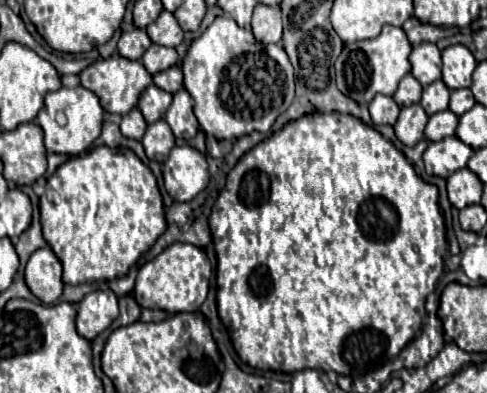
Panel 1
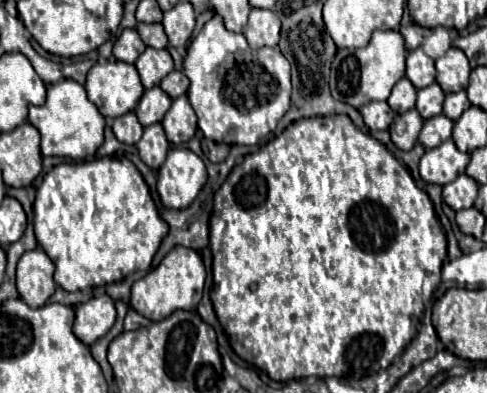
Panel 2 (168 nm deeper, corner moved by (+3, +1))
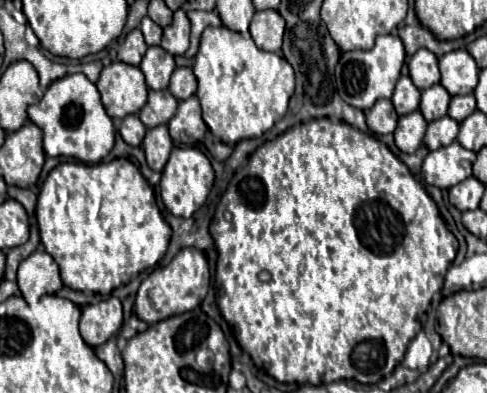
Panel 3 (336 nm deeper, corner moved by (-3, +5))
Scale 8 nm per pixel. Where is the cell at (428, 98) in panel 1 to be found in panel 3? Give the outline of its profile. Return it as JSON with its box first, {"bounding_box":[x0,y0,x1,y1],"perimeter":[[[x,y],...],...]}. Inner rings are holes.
{"bounding_box":[419,84,449,122],"perimeter":[[[435,84],[427,90],[421,92],[421,104],[419,104],[419,112],[423,114],[423,118],[427,122],[433,122],[433,120],[439,120],[447,114],[447,108],[449,108],[449,92],[441,86],[441,84]]]}

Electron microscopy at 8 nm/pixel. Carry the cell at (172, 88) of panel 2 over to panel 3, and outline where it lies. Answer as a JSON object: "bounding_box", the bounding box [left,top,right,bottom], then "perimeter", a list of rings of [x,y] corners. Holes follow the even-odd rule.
{"bounding_box":[169,68,197,100],"perimeter":[[[177,68],[169,82],[169,92],[177,100],[187,100],[197,92],[197,78],[191,68]]]}

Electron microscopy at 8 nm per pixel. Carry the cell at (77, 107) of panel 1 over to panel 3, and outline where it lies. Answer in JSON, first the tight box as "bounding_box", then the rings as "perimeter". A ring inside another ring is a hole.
{"bounding_box":[27,74,115,162],"perimeter":[[[71,74],[55,80],[39,104],[27,108],[29,120],[43,130],[47,156],[65,156],[81,162],[101,162],[115,144],[113,120],[105,114],[99,90],[85,74]]]}

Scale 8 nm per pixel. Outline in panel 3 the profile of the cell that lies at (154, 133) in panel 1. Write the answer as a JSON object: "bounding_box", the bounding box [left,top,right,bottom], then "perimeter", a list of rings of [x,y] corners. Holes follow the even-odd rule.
{"bounding_box":[141,126,173,172],"perimeter":[[[157,126],[157,128],[147,130],[147,136],[145,136],[141,148],[145,152],[149,168],[155,172],[161,172],[163,166],[167,164],[167,156],[171,154],[171,148],[173,148],[167,126]]]}

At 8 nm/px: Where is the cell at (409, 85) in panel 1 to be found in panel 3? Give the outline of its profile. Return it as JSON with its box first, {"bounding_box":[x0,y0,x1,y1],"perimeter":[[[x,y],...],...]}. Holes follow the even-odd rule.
{"bounding_box":[391,76,419,116],"perimeter":[[[401,76],[397,86],[395,86],[395,92],[391,96],[391,102],[397,110],[399,116],[405,116],[409,112],[415,112],[419,108],[419,88],[413,84],[413,80],[409,76]]]}

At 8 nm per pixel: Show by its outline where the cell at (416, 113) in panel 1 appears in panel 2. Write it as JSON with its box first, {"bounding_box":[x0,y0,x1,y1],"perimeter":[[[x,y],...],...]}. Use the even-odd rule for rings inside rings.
{"bounding_box":[389,108,423,150],"perimeter":[[[413,108],[409,112],[403,112],[403,114],[397,114],[391,128],[389,128],[389,134],[391,134],[391,140],[395,142],[397,148],[401,150],[411,150],[419,138],[419,132],[421,132],[421,126],[423,126],[423,120],[421,120],[421,114]]]}

